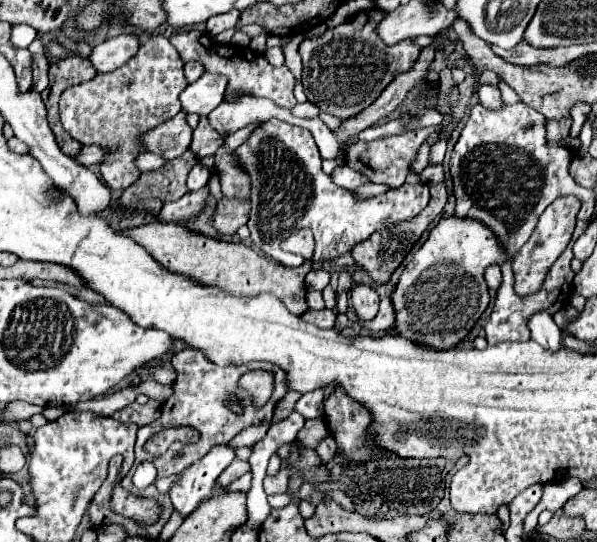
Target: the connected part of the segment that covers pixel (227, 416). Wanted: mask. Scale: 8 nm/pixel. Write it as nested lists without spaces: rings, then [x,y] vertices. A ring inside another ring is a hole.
[[[182,349],[178,351],[174,357],[172,357],[172,365],[176,369],[176,381],[174,381],[174,393],[168,401],[164,401],[162,405],[162,417],[146,427],[140,427],[138,429],[138,441],[136,441],[136,461],[130,469],[130,473],[120,481],[122,485],[126,485],[126,489],[134,491],[134,493],[140,493],[142,497],[160,497],[160,491],[150,485],[146,487],[144,491],[138,491],[134,485],[132,485],[132,473],[136,469],[136,465],[144,459],[148,459],[148,453],[144,451],[144,443],[148,437],[152,437],[154,433],[158,431],[164,431],[164,429],[172,429],[172,427],[182,427],[182,425],[188,425],[192,429],[196,429],[200,433],[200,439],[196,443],[186,443],[182,445],[184,449],[184,455],[180,459],[174,459],[172,455],[160,455],[160,457],[152,457],[154,465],[158,467],[158,477],[168,477],[172,473],[180,473],[184,471],[186,467],[190,467],[194,461],[202,459],[214,445],[222,445],[222,443],[228,443],[234,435],[238,435],[242,429],[250,427],[250,425],[260,425],[260,423],[270,423],[272,421],[272,413],[274,413],[274,407],[276,403],[286,395],[286,385],[282,385],[282,371],[276,369],[274,373],[274,381],[276,381],[276,389],[272,391],[272,397],[270,401],[264,405],[264,407],[254,407],[248,399],[248,395],[244,391],[240,391],[240,385],[238,385],[238,379],[246,373],[246,371],[252,371],[252,369],[262,369],[262,363],[260,361],[254,361],[250,365],[240,365],[240,367],[218,367],[210,361],[206,361],[206,357],[202,353],[198,353],[196,349]],[[228,393],[236,393],[240,399],[244,399],[244,413],[242,415],[236,415],[232,413],[226,405],[224,405],[224,397]]]

